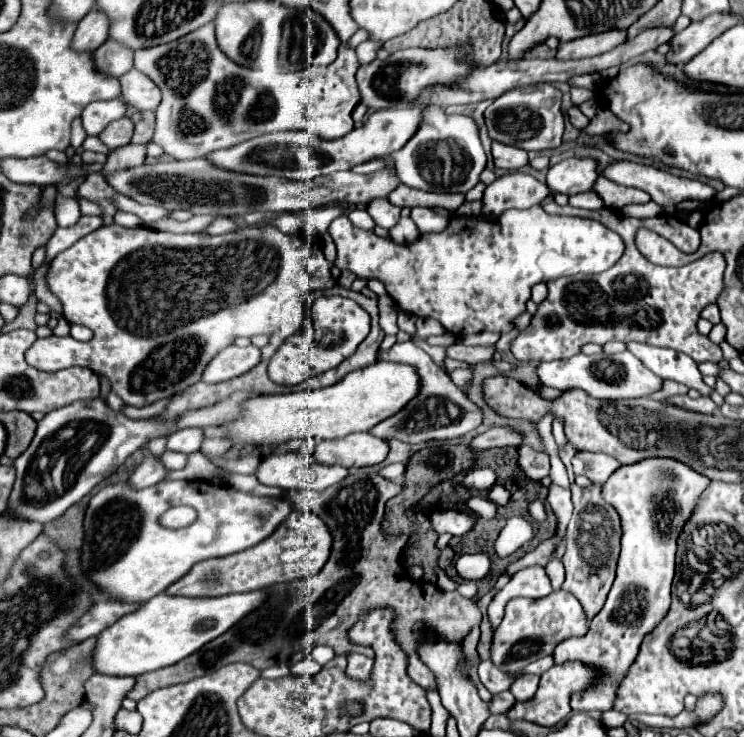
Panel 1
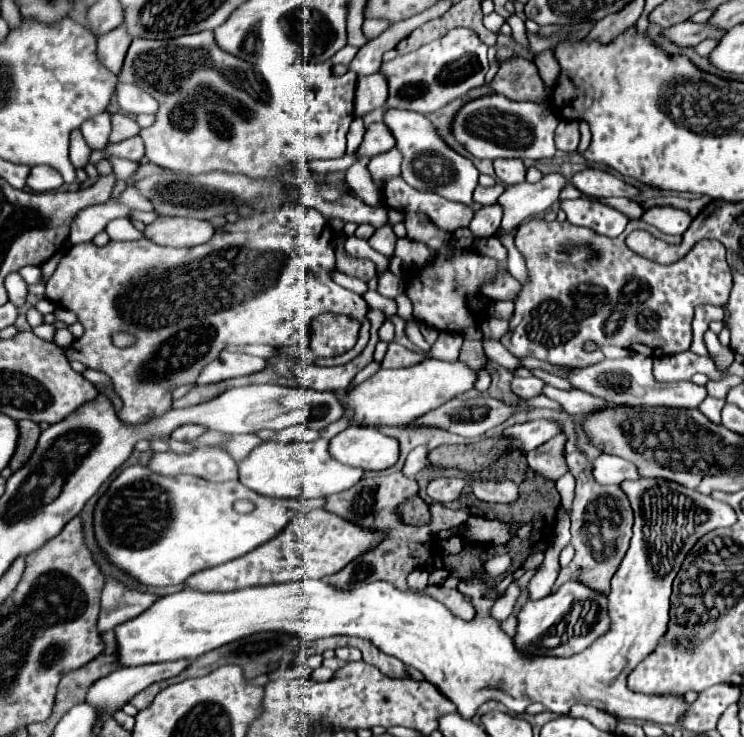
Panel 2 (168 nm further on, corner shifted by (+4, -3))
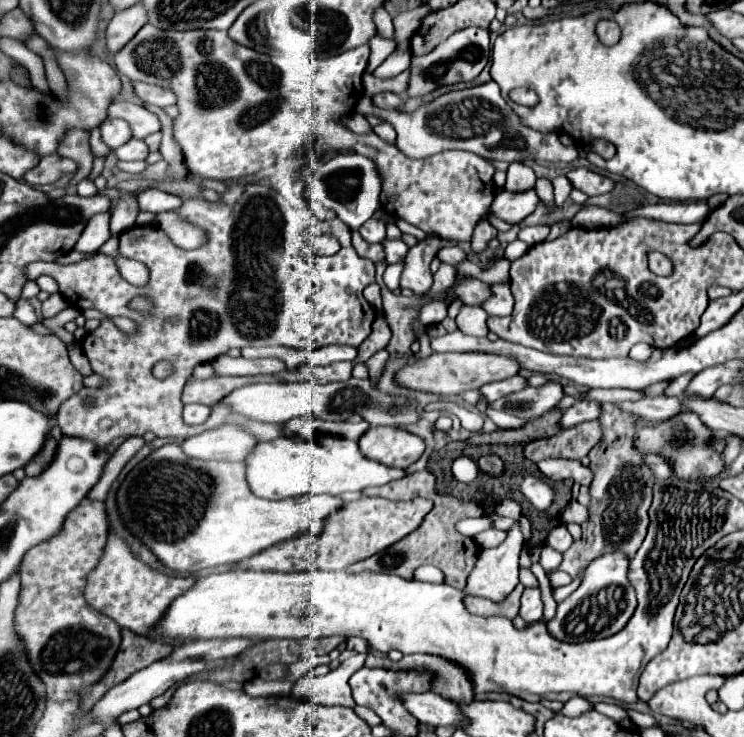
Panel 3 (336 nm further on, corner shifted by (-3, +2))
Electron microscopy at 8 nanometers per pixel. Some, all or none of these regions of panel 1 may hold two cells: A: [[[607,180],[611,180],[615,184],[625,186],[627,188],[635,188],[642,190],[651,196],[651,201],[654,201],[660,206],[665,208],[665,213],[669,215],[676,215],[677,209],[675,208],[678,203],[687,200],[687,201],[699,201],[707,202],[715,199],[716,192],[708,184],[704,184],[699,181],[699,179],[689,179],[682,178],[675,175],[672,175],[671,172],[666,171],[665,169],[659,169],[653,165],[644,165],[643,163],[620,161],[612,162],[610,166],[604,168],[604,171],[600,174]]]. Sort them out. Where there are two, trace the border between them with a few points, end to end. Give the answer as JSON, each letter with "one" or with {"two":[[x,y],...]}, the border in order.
{"A":"one"}

